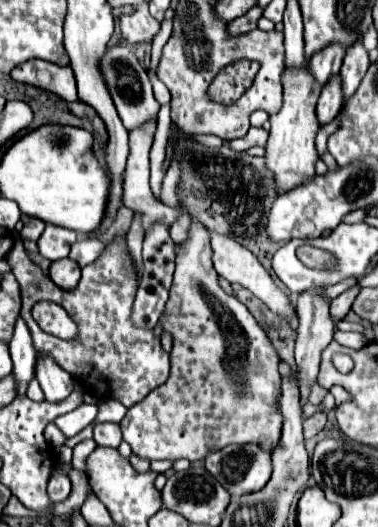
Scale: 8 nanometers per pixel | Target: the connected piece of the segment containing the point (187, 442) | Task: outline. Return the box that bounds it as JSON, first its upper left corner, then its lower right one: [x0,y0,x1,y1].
[120,218,282,460]

